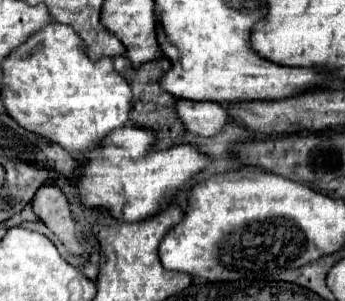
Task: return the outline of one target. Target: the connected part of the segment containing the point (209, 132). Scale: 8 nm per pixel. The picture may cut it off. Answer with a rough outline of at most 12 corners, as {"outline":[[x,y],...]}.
{"outline":[[178,99],[186,131],[212,137],[230,123],[228,107]]}

